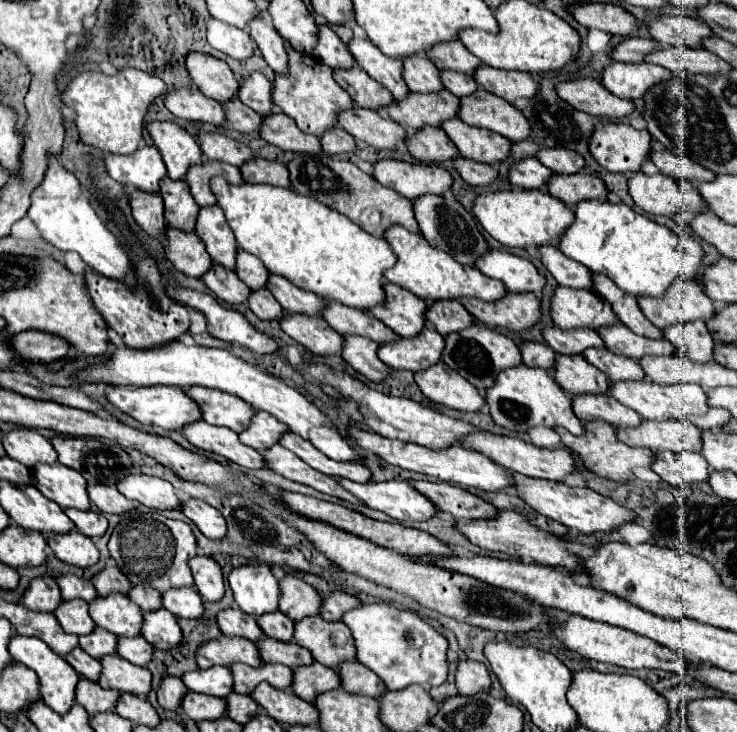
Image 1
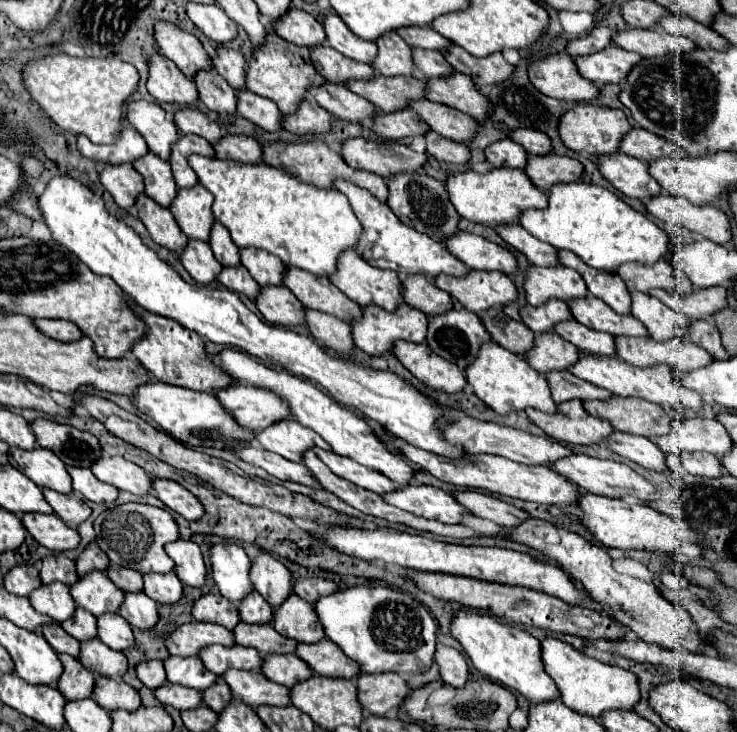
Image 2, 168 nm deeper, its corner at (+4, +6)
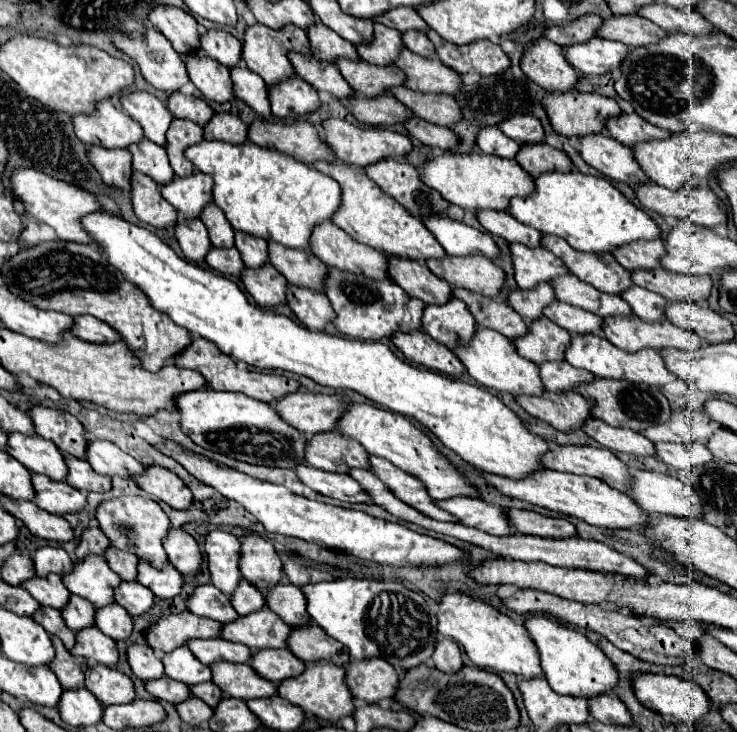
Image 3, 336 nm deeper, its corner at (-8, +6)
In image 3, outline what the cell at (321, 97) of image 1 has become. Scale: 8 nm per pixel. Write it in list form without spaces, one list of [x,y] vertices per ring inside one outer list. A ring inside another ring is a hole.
[[[254,24],[254,26],[246,28],[244,46],[242,46],[242,60],[246,62],[248,70],[252,70],[258,76],[262,76],[262,80],[266,82],[266,86],[276,86],[276,84],[284,82],[286,78],[290,78],[294,74],[292,62],[288,58],[290,52],[298,52],[302,56],[312,58],[312,54],[310,54],[310,42],[308,42],[308,36],[306,36],[304,30],[300,30],[300,28],[272,30],[268,26],[264,26],[264,24]],[[288,30],[290,30],[290,34],[288,34]]]

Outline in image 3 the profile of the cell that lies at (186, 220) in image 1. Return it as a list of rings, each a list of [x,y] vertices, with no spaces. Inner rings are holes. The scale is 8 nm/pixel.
[[[144,138],[142,142],[132,144],[128,150],[132,152],[134,170],[148,174],[152,180],[156,180],[162,186],[174,180],[174,172],[168,164],[168,154],[164,152],[162,146]]]

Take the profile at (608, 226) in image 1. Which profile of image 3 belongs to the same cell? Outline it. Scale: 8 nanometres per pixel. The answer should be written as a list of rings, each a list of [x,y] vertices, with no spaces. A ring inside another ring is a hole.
[[[578,170],[560,174],[542,174],[536,182],[536,192],[528,198],[514,198],[510,214],[542,234],[564,238],[572,248],[590,254],[606,254],[636,240],[658,240],[660,228],[624,194],[620,194],[606,178],[582,174]]]

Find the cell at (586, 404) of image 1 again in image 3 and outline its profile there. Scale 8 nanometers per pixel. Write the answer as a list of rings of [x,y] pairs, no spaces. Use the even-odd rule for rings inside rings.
[[[566,360],[540,364],[540,376],[544,380],[544,388],[556,394],[574,390],[578,384],[584,384],[584,382],[594,382],[592,372],[576,370]]]

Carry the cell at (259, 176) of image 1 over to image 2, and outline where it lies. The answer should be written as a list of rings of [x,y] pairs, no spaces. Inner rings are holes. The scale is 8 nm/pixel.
[[[226,134],[218,142],[212,144],[216,158],[232,158],[246,164],[262,162],[260,156],[260,144],[244,134]]]

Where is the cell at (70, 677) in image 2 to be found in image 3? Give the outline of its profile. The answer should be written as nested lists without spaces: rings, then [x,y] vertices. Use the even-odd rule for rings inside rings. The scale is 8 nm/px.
[[[52,636],[52,644],[56,648],[56,658],[50,662],[50,670],[56,672],[62,688],[64,690],[82,688],[84,686],[84,668],[88,664],[88,660],[72,656],[68,652],[68,648],[62,644],[62,640],[56,636]]]

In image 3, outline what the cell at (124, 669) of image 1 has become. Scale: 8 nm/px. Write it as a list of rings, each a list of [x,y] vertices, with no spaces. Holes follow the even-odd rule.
[[[96,626],[76,632],[76,646],[70,652],[74,656],[86,656],[90,662],[98,662],[104,666],[116,666],[120,660],[116,642],[104,636]]]

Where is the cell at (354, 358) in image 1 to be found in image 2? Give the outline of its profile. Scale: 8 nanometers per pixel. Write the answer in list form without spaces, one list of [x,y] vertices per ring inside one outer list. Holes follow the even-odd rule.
[[[306,308],[304,322],[306,322],[306,328],[310,330],[310,334],[320,344],[324,344],[326,348],[336,350],[342,356],[352,354],[354,344],[352,344],[352,332],[350,332],[348,322],[344,322],[344,320],[340,320],[336,316],[312,310],[312,308]]]

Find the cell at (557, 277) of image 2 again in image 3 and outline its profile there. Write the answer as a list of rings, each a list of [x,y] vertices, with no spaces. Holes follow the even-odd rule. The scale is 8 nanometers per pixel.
[[[510,244],[510,250],[514,262],[514,278],[522,290],[532,290],[540,282],[552,282],[564,274],[570,274],[568,268],[564,268],[564,262],[546,248]]]

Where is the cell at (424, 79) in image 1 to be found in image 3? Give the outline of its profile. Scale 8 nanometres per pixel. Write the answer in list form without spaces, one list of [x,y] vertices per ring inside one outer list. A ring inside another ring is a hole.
[[[374,24],[374,42],[358,46],[358,54],[364,62],[374,66],[390,66],[404,50],[402,34],[384,24]]]

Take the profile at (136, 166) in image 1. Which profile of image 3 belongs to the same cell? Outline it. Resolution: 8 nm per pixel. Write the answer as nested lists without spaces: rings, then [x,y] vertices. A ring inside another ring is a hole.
[[[102,100],[92,116],[74,116],[76,136],[86,146],[102,146],[108,150],[128,148],[144,138],[144,130],[126,112],[118,110],[110,100]]]

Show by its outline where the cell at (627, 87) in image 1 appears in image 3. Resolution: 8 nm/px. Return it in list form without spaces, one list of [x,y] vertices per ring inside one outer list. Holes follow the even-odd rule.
[[[594,38],[564,48],[568,62],[584,76],[602,76],[608,72],[616,74],[620,70],[620,60],[624,60],[628,52],[628,46],[604,38]]]

